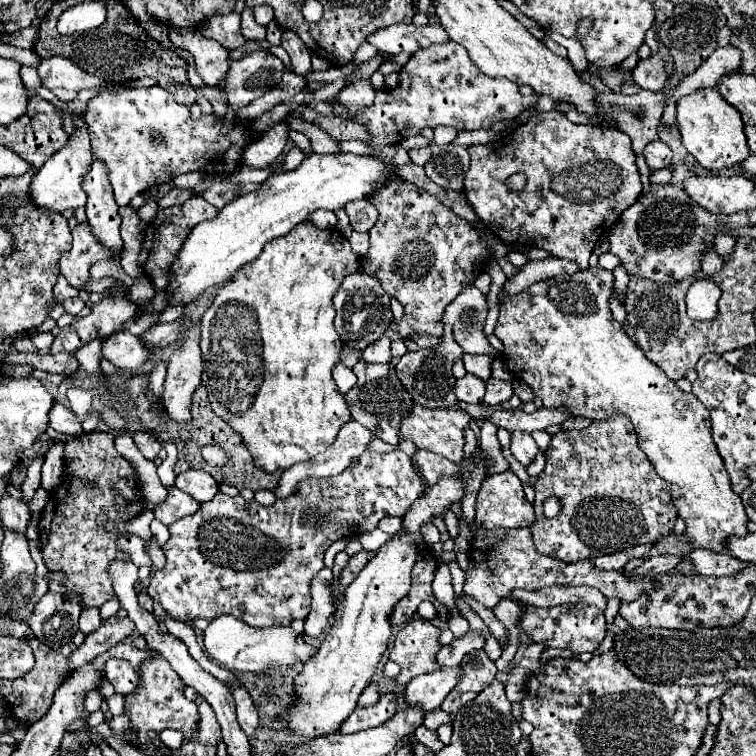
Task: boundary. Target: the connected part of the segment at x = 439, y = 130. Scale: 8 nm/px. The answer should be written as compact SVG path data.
M436 127L434 129L434 143L448 143L448 141L452 141L454 137L456 137L456 129L454 127Z

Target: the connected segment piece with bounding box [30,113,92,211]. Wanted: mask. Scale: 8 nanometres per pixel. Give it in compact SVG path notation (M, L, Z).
M74 113L76 119L76 133L68 139L68 143L56 151L56 155L52 155L42 169L38 169L38 173L34 175L32 183L30 183L30 199L32 203L36 203L36 207L40 209L48 209L48 211L64 211L64 209L78 209L86 205L86 193L80 187L80 181L84 177L84 173L88 171L88 165L92 163L92 151L90 151L90 139L88 139L88 131L86 131L86 123L84 119Z

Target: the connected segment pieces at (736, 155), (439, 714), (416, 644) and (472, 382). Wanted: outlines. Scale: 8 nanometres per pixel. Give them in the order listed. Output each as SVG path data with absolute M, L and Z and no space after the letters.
M702 87L690 95L680 97L676 103L676 111L678 111L678 129L682 135L682 145L686 147L688 153L696 157L696 161L704 169L720 171L750 157L740 111L736 111L736 107L726 103L716 89Z
M432 711L432 713L426 713L424 715L424 727L428 727L428 729L438 729L440 725L444 725L444 723L450 723L452 721L452 715L448 715L446 711Z
M412 619L406 627L402 627L394 639L394 647L390 649L388 659L400 665L400 675L394 677L396 685L404 685L416 675L432 673L442 669L436 663L436 653L440 651L440 629L426 619Z
M466 373L462 379L456 381L454 393L456 393L456 397L460 401L466 401L466 403L482 403L482 397L484 397L484 381Z

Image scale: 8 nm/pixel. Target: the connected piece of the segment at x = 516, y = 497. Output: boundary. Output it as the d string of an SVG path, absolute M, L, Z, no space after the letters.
M512 471L488 475L478 491L476 501L476 527L480 529L498 529L498 527L530 527L534 523L534 507L526 501L522 483Z

